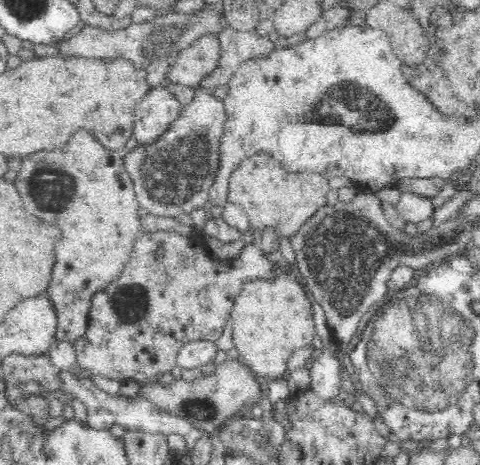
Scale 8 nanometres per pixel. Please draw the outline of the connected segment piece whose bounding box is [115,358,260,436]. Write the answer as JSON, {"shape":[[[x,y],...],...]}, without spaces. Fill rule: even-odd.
{"shape":[[[228,360],[219,364],[213,372],[202,372],[202,366],[198,368],[182,368],[181,379],[171,380],[170,384],[164,384],[160,378],[138,384],[138,392],[134,392],[134,396],[125,397],[117,394],[115,398],[125,398],[127,402],[136,402],[136,400],[146,400],[150,402],[163,414],[178,417],[194,426],[204,430],[206,435],[210,436],[215,428],[228,423],[228,419],[232,417],[236,411],[244,409],[244,406],[256,405],[256,401],[260,395],[259,384],[254,374],[250,371],[241,360]]]}

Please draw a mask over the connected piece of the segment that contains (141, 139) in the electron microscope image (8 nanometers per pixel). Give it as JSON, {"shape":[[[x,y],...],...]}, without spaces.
{"shape":[[[164,85],[153,87],[133,109],[131,136],[136,140],[136,149],[146,150],[158,143],[178,118],[181,107]]]}

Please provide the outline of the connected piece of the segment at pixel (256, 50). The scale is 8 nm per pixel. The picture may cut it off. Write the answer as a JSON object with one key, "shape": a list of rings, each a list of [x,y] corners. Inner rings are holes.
{"shape":[[[224,23],[219,38],[221,57],[218,66],[201,82],[200,86],[214,89],[232,82],[233,74],[240,65],[259,55],[274,50],[274,42],[268,35],[260,35],[258,30],[236,30]]]}

